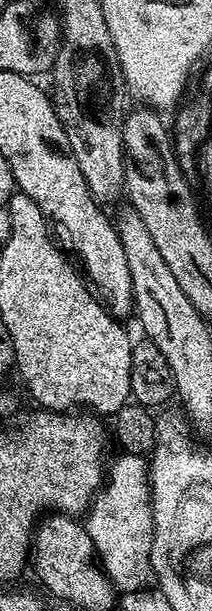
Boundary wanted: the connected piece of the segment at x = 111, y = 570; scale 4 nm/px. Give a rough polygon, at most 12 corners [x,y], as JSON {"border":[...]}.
{"border":[[118,454],[85,528],[118,592],[154,578],[146,456]]}

